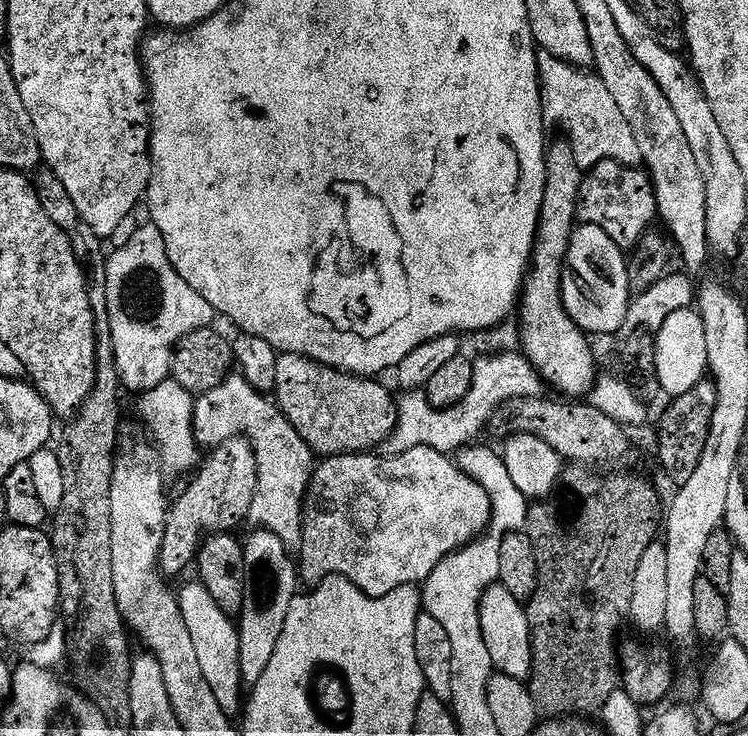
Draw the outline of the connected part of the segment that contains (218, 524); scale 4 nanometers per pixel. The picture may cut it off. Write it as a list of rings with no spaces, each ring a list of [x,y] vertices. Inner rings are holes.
[[[236,436],[213,447],[207,453],[203,463],[199,465],[196,474],[197,476],[192,480],[192,485],[177,500],[175,497],[171,501],[168,509],[168,521],[164,523],[164,537],[162,538],[162,550],[160,551],[160,571],[168,578],[186,571],[188,564],[190,568],[206,538],[213,534],[235,533],[237,531],[235,528],[249,519],[257,484],[255,449],[251,441],[246,436]]]

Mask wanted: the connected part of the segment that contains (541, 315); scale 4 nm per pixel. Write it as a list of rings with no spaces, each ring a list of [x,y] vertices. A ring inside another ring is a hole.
[[[567,138],[559,139],[553,144],[551,141],[544,154],[546,186],[542,194],[536,244],[532,247],[532,258],[522,285],[518,327],[522,333],[523,353],[535,365],[541,377],[562,392],[561,395],[582,398],[595,388],[598,371],[592,350],[593,341],[570,318],[564,305],[564,269],[568,263],[572,233],[578,224],[578,194],[582,190],[585,169],[578,166],[572,143]]]

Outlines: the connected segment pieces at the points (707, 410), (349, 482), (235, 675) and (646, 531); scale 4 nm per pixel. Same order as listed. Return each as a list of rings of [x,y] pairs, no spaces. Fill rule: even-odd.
[[[705,378],[694,386],[694,390],[686,390],[686,394],[675,397],[672,404],[664,412],[664,417],[660,420],[660,464],[664,467],[664,472],[673,480],[673,485],[679,486],[690,482],[690,477],[694,475],[694,470],[698,470],[698,462],[702,459],[702,450],[706,450],[706,440],[710,434],[712,419],[718,402],[718,390],[711,379]]]
[[[415,448],[406,450],[397,456],[391,454],[357,454],[343,456],[329,456],[319,461],[318,467],[312,476],[312,483],[308,488],[306,499],[306,515],[303,517],[303,536],[298,549],[298,576],[308,586],[315,586],[327,580],[330,576],[343,576],[355,588],[362,589],[368,596],[385,596],[402,586],[420,586],[434,574],[434,570],[450,554],[467,548],[473,540],[488,531],[488,523],[492,520],[492,503],[482,490],[478,482],[474,482],[462,471],[459,463],[451,455],[439,452],[433,448]]]
[[[193,582],[193,584],[186,585],[184,589],[179,589],[178,599],[182,610],[182,618],[186,618],[186,626],[190,629],[190,638],[193,639],[195,650],[198,653],[198,662],[202,666],[202,675],[206,677],[210,690],[214,690],[214,698],[218,698],[218,706],[222,706],[222,710],[226,713],[235,714],[236,711],[239,713],[242,708],[242,702],[240,706],[240,688],[242,689],[240,633],[233,617],[222,611],[218,606],[218,602],[214,602],[214,598],[210,598],[210,590],[206,590],[206,586],[199,582]]]
[[[583,466],[565,467],[562,473],[562,483],[551,498],[536,502],[528,509],[526,532],[532,537],[534,550],[537,552],[538,582],[537,590],[526,602],[528,621],[532,631],[532,675],[530,687],[536,703],[536,711],[544,718],[588,718],[591,712],[599,713],[612,694],[618,691],[622,684],[620,674],[620,653],[616,639],[629,623],[634,602],[634,581],[638,575],[638,566],[642,562],[642,554],[654,543],[657,543],[658,533],[662,528],[662,504],[656,488],[648,480],[640,476],[616,476],[620,474],[601,474],[599,471]]]

